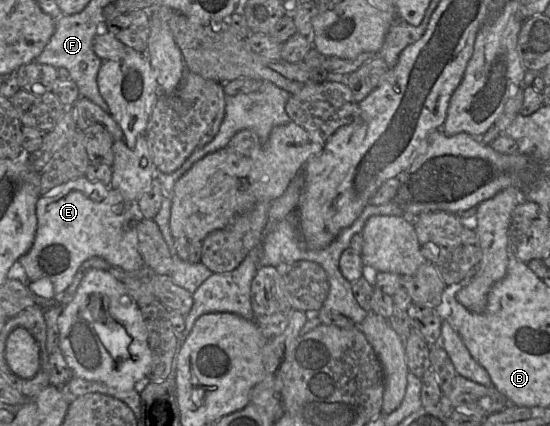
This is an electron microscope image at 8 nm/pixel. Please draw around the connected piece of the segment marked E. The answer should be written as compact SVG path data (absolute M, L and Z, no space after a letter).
M86 177L70 180L39 198L36 218L33 244L18 260L26 275L26 282L46 279L53 285L54 297L59 296L71 285L85 261L100 257L114 268L151 276L154 293L166 309L183 316L190 312L193 294L174 284L170 276L156 275L146 266L138 246L137 225L143 218L137 204L111 186L91 182Z

